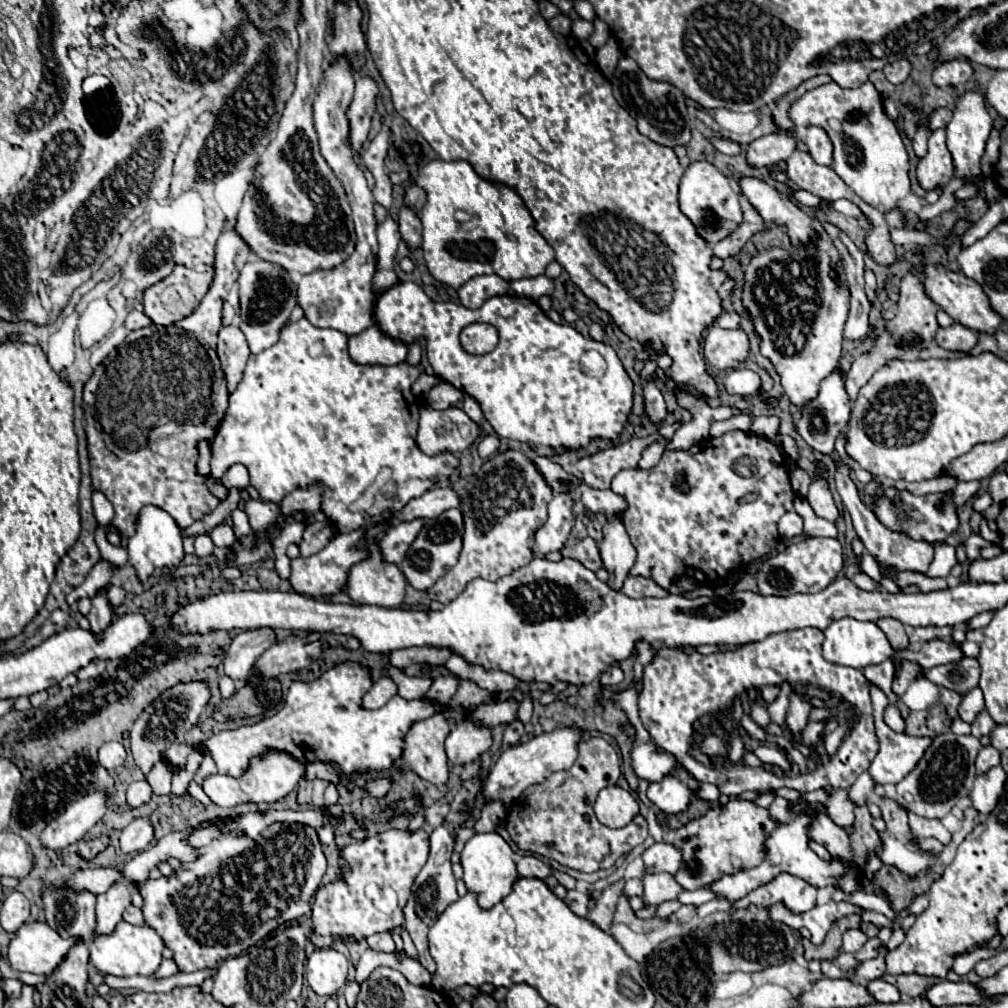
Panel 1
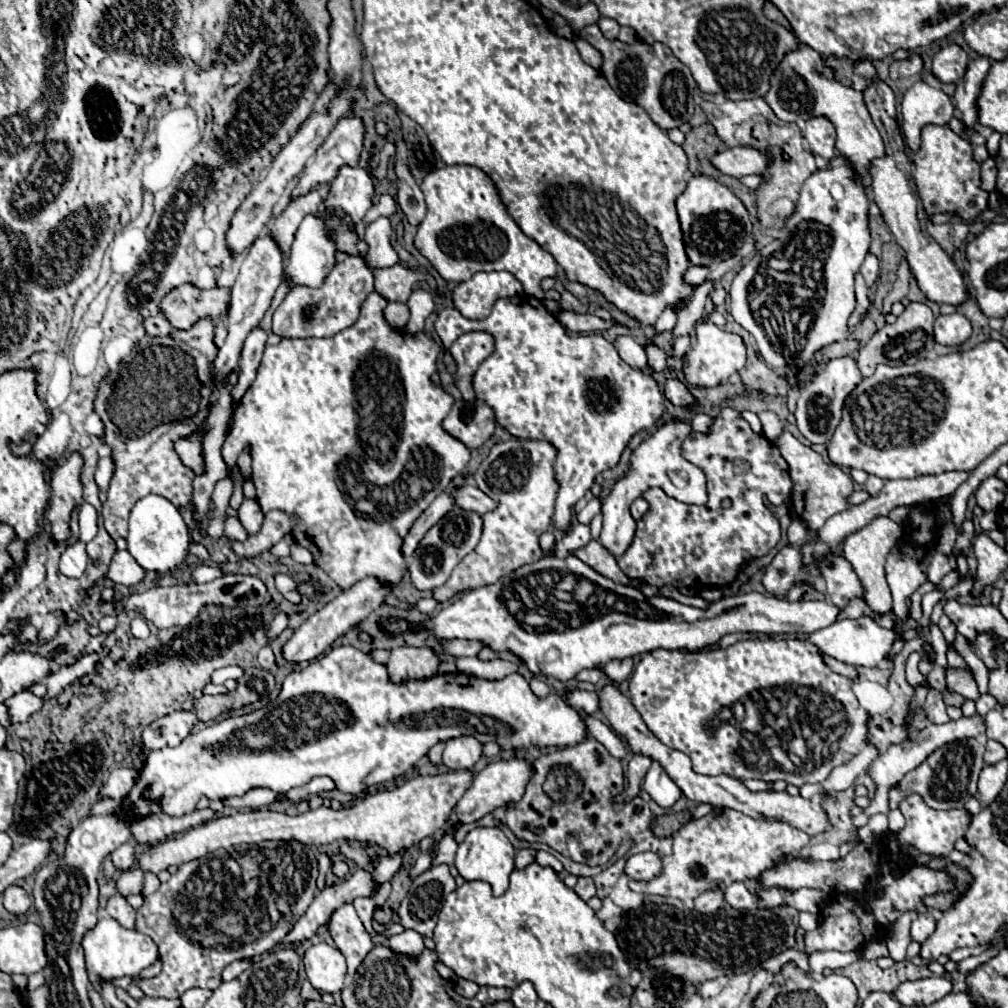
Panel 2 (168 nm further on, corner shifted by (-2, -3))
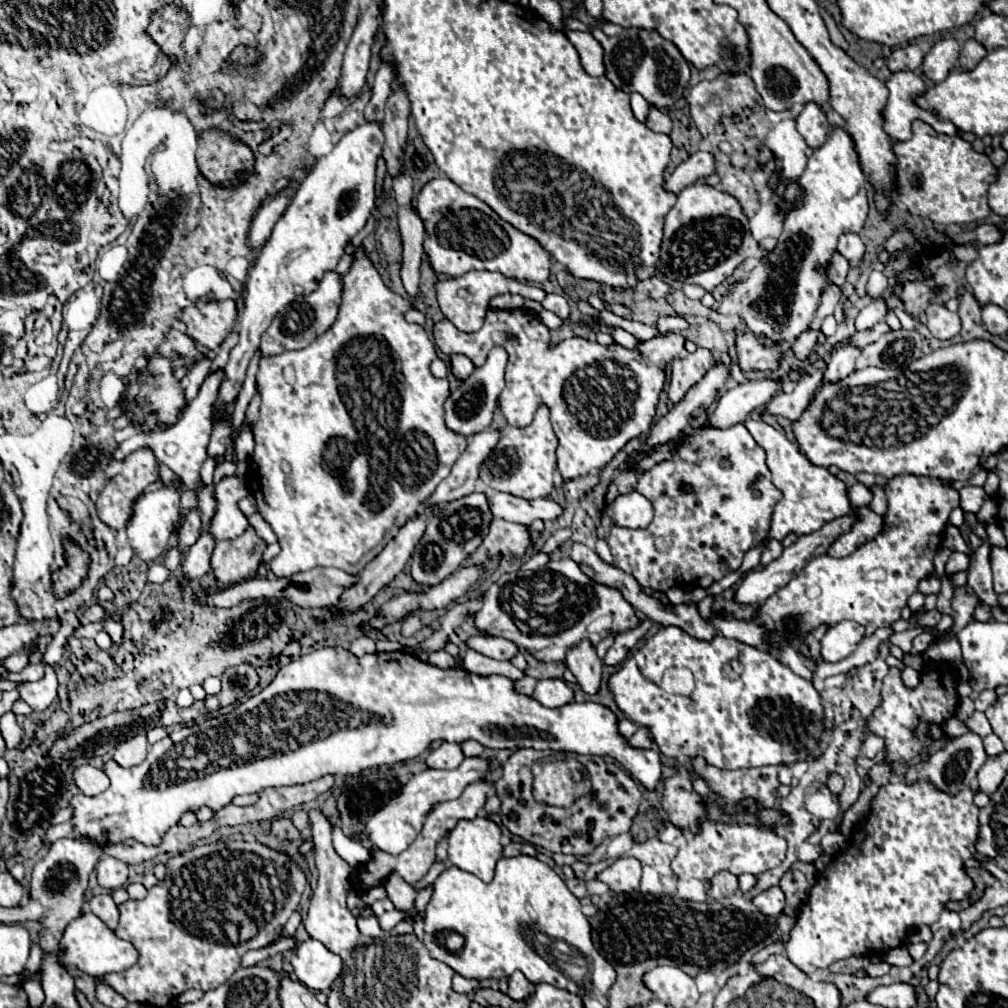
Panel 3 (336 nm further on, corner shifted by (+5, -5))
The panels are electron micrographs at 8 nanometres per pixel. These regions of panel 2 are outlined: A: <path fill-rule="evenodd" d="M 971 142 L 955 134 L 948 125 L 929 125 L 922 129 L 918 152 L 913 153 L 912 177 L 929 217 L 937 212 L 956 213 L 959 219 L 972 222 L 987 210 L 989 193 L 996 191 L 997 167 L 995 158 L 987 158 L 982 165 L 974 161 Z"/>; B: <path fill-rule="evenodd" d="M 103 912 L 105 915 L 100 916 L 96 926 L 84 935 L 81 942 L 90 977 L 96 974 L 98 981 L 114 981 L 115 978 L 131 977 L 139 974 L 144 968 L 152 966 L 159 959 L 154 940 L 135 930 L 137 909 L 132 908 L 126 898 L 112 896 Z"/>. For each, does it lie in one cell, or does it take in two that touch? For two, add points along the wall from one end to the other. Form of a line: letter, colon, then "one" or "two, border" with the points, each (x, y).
A: two, border (981, 165), (979, 185), (989, 192)
B: two, border (105, 915), (115, 919), (123, 927), (134, 929)

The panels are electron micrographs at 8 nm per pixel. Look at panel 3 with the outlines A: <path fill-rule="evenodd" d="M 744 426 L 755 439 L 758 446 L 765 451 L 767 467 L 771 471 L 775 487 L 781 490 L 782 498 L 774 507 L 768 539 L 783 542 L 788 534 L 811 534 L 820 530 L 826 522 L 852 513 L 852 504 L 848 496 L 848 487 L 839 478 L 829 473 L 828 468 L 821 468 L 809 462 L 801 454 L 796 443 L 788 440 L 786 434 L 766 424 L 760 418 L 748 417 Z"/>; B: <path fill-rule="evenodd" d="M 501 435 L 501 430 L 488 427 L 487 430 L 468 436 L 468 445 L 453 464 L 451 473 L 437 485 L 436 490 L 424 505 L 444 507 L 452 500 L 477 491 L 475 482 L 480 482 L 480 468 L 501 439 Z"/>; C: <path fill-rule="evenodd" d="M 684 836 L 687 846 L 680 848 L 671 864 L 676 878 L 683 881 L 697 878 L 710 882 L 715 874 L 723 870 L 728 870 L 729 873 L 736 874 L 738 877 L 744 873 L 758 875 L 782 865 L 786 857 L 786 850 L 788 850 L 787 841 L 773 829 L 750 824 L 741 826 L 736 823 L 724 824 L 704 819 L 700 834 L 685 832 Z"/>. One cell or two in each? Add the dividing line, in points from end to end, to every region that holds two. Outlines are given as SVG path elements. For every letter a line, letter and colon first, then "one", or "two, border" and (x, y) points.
A: one
B: one
C: one

